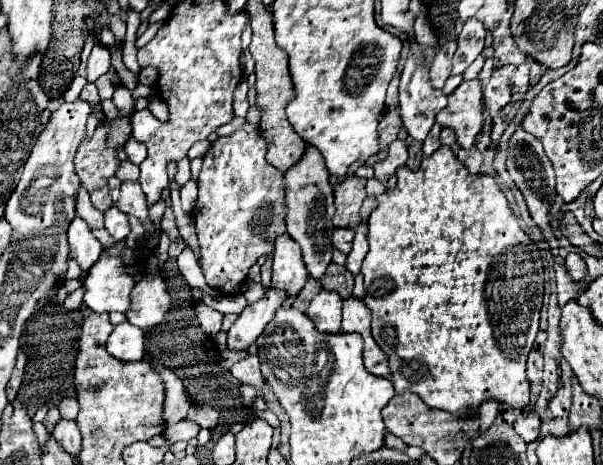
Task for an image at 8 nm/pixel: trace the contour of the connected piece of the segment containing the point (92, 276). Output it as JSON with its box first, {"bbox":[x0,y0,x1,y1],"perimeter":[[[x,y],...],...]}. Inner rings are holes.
{"bbox":[84,256,134,312],"perimeter":[[[100,256],[96,266],[90,268],[84,280],[84,304],[102,312],[124,312],[130,304],[130,292],[134,288],[134,278],[126,272],[126,266],[116,256]]]}

